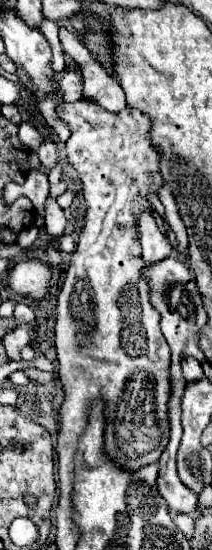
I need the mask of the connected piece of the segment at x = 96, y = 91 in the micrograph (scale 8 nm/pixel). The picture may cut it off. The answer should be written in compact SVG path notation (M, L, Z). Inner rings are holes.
M63 26L59 28L59 38L63 50L77 62L83 74L83 96L87 100L97 102L101 108L109 112L121 112L127 106L127 102L125 102L125 92L117 84L117 80L105 68L101 68L99 62L93 60L91 52L67 28Z

